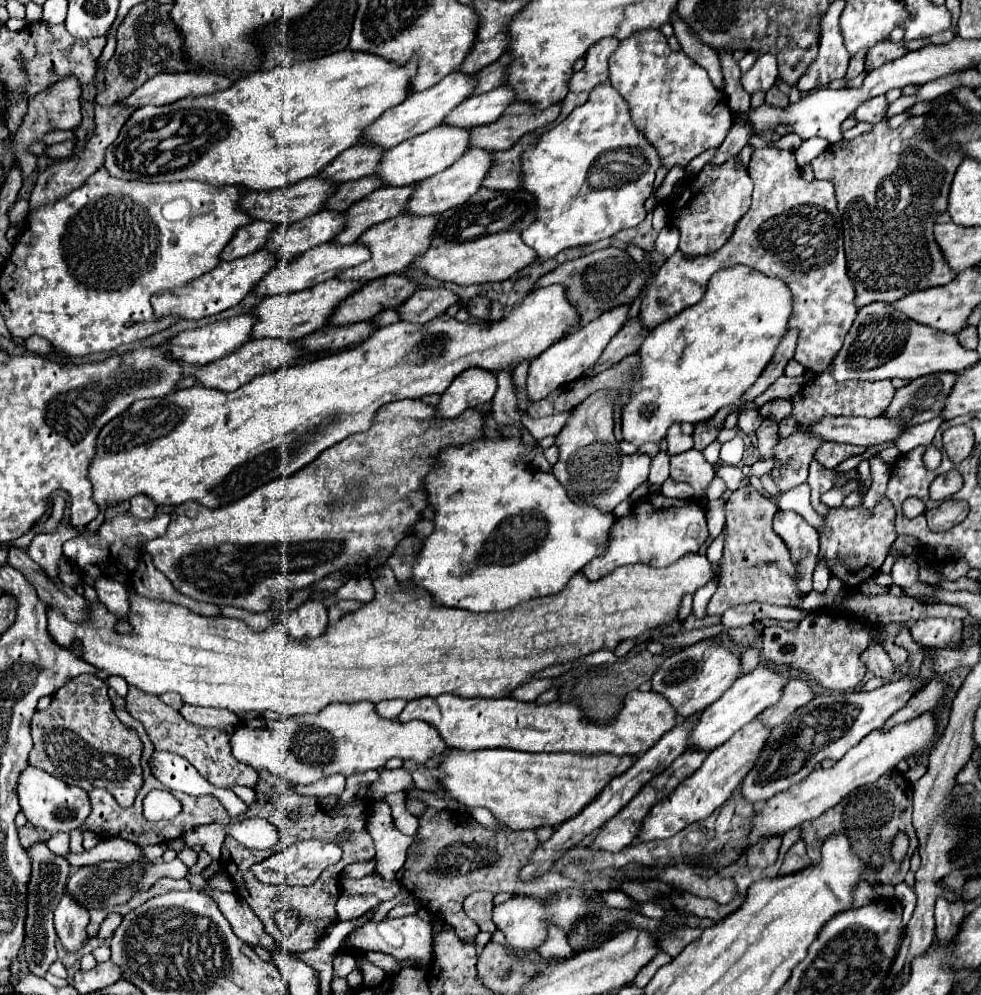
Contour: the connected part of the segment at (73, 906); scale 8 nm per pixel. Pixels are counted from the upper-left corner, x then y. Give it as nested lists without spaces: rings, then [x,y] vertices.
[[[64,890],[64,898],[54,908],[54,926],[68,952],[76,952],[82,948],[86,940],[88,920],[88,910],[84,906],[78,906],[78,902],[74,902]]]

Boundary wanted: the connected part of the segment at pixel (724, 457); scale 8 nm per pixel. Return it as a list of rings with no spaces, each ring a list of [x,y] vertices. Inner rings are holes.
[[[735,436],[732,440],[721,445],[719,459],[728,464],[736,465],[740,462],[745,451],[745,444],[740,436]]]

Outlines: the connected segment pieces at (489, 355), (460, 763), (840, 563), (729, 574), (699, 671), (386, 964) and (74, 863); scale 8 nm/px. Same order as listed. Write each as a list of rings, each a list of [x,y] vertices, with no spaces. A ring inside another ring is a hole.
[[[552,284],[530,290],[522,302],[498,322],[476,318],[458,322],[456,318],[442,316],[422,326],[400,320],[378,328],[368,340],[348,350],[302,366],[288,366],[256,376],[234,392],[192,386],[176,390],[166,398],[138,400],[126,410],[126,414],[120,414],[106,424],[98,436],[96,458],[88,470],[94,486],[94,502],[100,508],[108,508],[116,506],[120,500],[130,500],[136,494],[148,494],[158,506],[178,506],[188,500],[210,508],[226,506],[270,480],[302,470],[330,446],[356,432],[364,432],[372,424],[372,416],[380,406],[394,400],[416,400],[426,394],[442,394],[450,382],[468,368],[482,368],[496,374],[518,366],[524,360],[540,356],[554,342],[566,338],[578,322],[580,310],[566,298],[566,288],[562,284]]]
[[[448,748],[438,764],[438,780],[446,786],[448,794],[462,802],[464,806],[484,806],[488,808],[494,818],[510,830],[528,830],[528,828],[542,828],[542,826],[558,826],[580,810],[584,810],[604,786],[616,778],[618,774],[626,772],[634,762],[632,756],[614,756],[614,754],[598,754],[598,756],[584,756],[584,754],[530,754],[518,752],[508,748],[494,748],[494,750],[454,750]]]
[[[885,497],[874,508],[874,514],[866,514],[862,510],[862,502],[856,508],[830,508],[820,534],[820,552],[818,562],[826,562],[832,576],[842,580],[846,588],[858,588],[862,582],[874,578],[880,572],[880,566],[884,564],[890,546],[896,540],[894,522],[896,510],[893,504]]]
[[[754,488],[736,490],[726,500],[726,524],[724,524],[724,556],[720,560],[720,584],[710,598],[706,614],[722,616],[724,610],[748,604],[768,602],[774,606],[796,606],[800,596],[796,594],[796,568],[790,560],[790,550],[784,540],[772,530],[772,518],[778,506],[756,492]]]
[[[702,640],[694,646],[688,646],[672,656],[668,656],[662,666],[652,674],[652,690],[662,694],[676,710],[678,716],[690,718],[696,712],[702,712],[712,702],[716,702],[738,678],[740,660],[722,644],[714,640]]]
[[[370,951],[367,952],[365,955],[369,961],[383,969],[388,976],[396,974],[401,970],[399,961],[397,961],[389,954]]]
[[[108,838],[100,840],[92,850],[84,850],[82,854],[72,854],[68,852],[64,856],[72,868],[82,868],[82,866],[94,866],[102,860],[116,860],[116,862],[146,862],[146,856],[142,848],[122,840],[122,838]]]

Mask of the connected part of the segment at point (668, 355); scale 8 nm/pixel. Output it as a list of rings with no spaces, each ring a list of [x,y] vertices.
[[[734,266],[714,274],[708,282],[704,298],[698,304],[688,306],[674,318],[658,324],[640,344],[640,364],[634,368],[634,380],[630,382],[630,400],[622,406],[624,440],[638,448],[646,442],[660,444],[674,422],[706,422],[722,406],[738,402],[770,362],[780,338],[786,332],[790,312],[792,294],[782,280],[768,278],[748,266]]]

